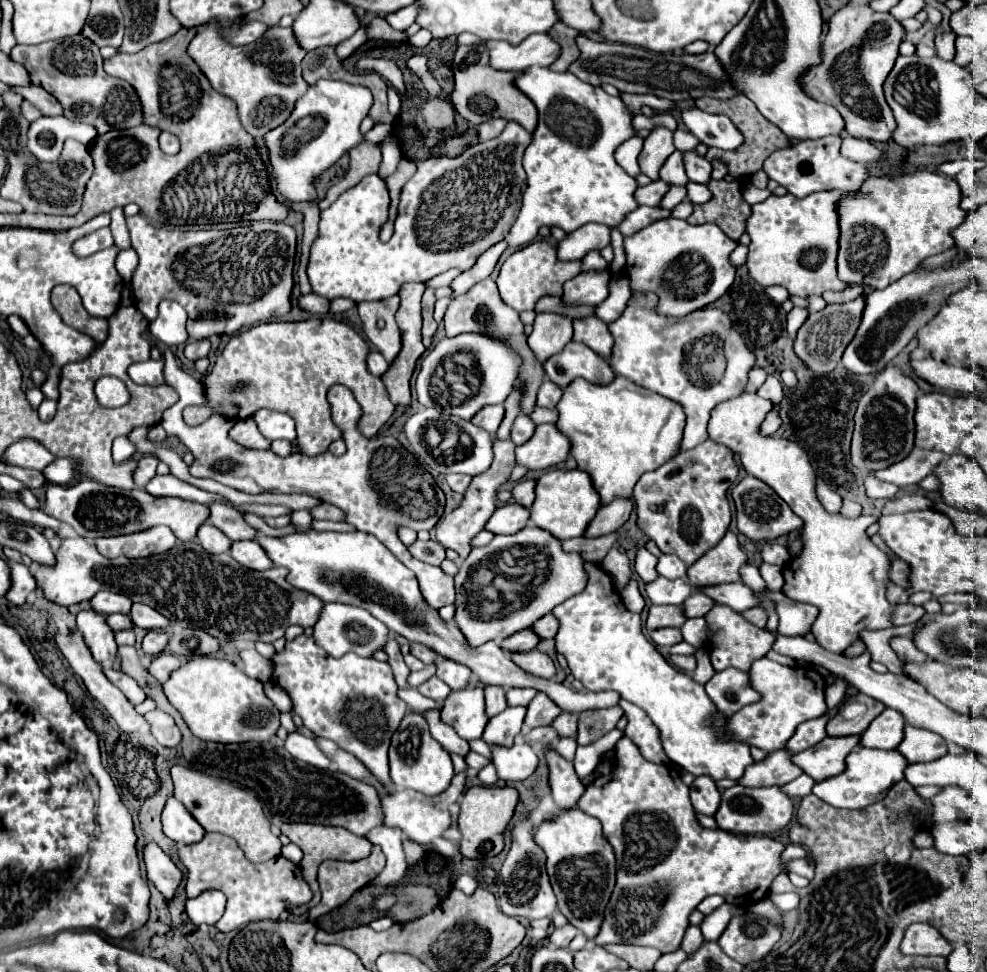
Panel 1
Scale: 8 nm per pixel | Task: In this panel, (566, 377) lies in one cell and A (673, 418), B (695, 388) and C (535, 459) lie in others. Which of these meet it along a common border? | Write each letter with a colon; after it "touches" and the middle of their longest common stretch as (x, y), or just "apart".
A: touches (590, 381)
B: touches (611, 367)
C: apart

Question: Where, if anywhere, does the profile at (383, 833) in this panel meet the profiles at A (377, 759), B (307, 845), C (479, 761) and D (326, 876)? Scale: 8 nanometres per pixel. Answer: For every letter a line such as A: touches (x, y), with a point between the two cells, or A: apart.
A: apart
B: touches (367, 839)
C: apart
D: touches (379, 847)

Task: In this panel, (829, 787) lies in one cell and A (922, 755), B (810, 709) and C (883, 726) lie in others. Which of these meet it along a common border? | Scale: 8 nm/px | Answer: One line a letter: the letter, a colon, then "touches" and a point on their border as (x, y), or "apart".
A: touches (902, 755)
B: apart
C: touches (876, 748)

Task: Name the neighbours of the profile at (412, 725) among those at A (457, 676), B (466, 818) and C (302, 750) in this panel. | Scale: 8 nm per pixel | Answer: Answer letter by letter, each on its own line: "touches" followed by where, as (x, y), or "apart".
A: apart
B: apart
C: apart

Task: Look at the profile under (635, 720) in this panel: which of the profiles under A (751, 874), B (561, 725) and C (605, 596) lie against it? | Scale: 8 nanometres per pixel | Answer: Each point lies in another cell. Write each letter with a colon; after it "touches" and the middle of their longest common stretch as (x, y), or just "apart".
A: touches (642, 753)
B: apart
C: touches (652, 726)

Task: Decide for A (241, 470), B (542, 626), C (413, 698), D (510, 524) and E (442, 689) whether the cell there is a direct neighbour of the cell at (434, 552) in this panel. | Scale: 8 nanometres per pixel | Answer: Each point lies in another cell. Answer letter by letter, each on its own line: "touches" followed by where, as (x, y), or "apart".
A: touches (420, 559)
B: apart
C: apart
D: apart
E: apart

